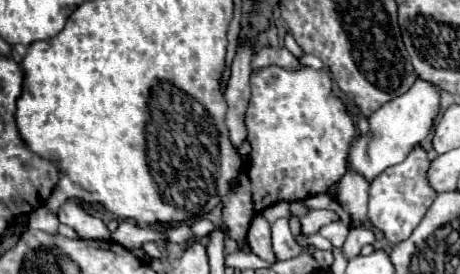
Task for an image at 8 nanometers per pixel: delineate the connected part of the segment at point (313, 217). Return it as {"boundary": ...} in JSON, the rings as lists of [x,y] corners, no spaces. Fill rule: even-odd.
{"boundary":[[[309,211],[309,213],[299,217],[301,225],[305,225],[305,223],[323,223],[325,225],[325,223],[335,221],[335,219],[337,219],[335,211]]]}

